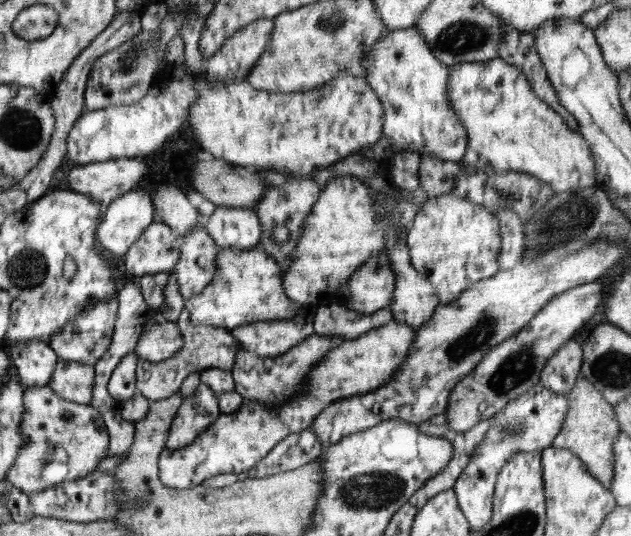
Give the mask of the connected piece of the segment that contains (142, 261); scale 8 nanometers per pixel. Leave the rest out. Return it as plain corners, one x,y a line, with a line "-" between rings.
154,220
120,259
121,269
136,276
166,273
180,261
180,238
166,223

